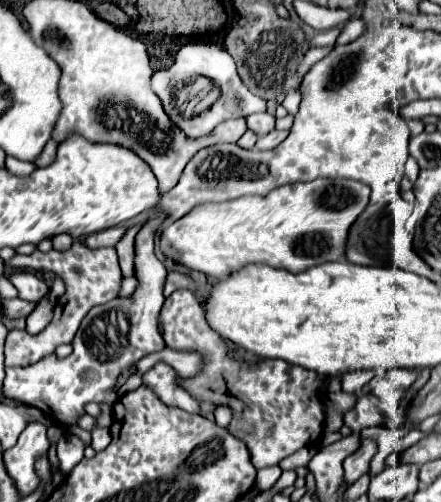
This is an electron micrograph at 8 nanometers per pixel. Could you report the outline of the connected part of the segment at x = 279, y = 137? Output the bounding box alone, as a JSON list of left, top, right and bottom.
[255,130,289,150]

